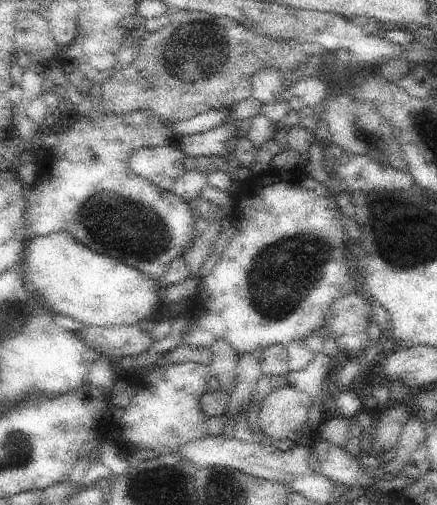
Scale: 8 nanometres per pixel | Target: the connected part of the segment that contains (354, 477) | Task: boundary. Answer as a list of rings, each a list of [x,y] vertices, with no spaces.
[[[317,439],[313,443],[313,453],[319,463],[319,471],[335,485],[347,485],[349,489],[373,485],[373,479],[363,473],[363,465],[357,463],[349,453],[345,453],[343,447]]]

